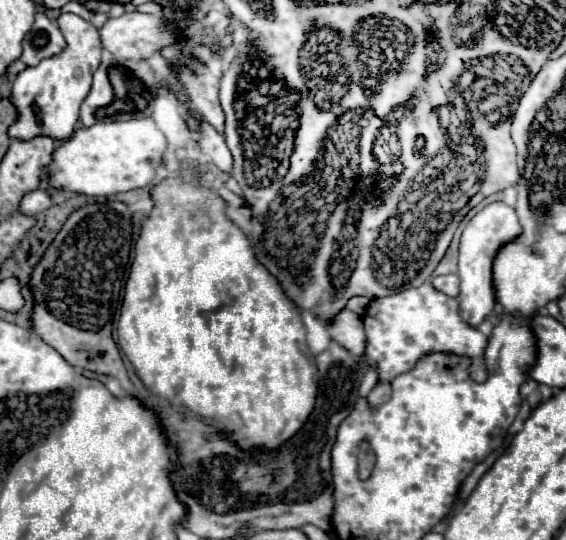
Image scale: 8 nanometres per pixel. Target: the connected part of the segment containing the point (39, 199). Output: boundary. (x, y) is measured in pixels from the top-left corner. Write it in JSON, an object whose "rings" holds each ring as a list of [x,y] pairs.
{"rings":[[[34,191],[34,193],[24,195],[24,199],[20,203],[20,211],[22,213],[38,213],[38,211],[48,209],[50,205],[52,205],[52,201],[46,191]]]}

